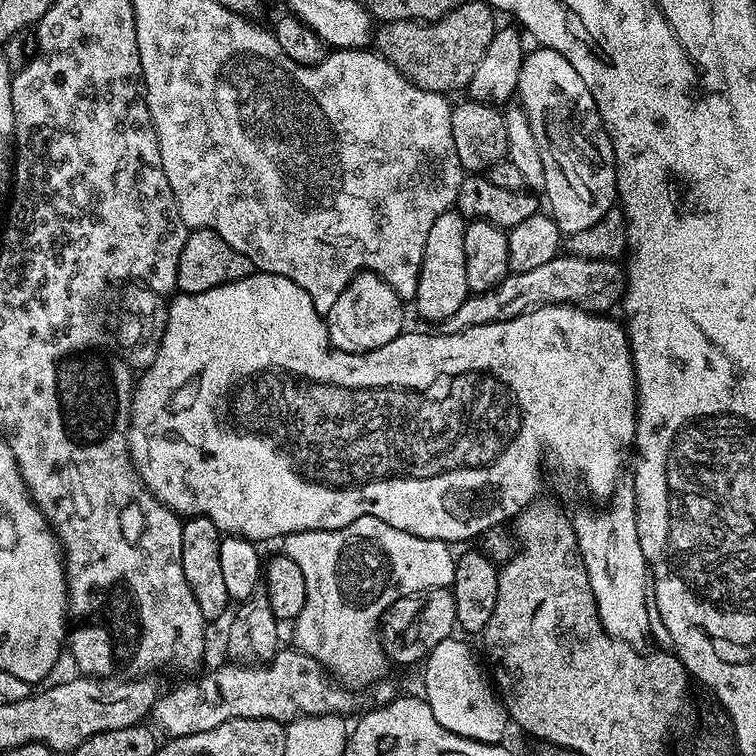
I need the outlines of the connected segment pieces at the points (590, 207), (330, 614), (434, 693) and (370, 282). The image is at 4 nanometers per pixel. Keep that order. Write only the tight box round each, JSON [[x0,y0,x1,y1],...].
[[518,47,618,234],[282,516,456,690],[422,634,510,744],[327,272,406,352]]

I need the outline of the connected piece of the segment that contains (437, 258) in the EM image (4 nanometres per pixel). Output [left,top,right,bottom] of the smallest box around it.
[414,211,470,322]

